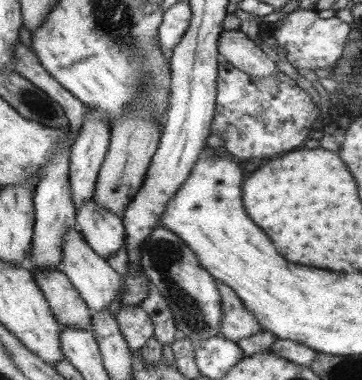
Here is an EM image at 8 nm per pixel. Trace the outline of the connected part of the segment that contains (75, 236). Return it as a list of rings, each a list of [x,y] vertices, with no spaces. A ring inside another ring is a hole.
[[[76,229],[68,231],[64,235],[64,241],[62,242],[64,243],[62,245],[63,259],[58,266],[58,270],[69,278],[69,281],[80,293],[92,315],[105,311],[110,306],[109,304],[119,297],[122,275],[118,274],[105,258],[96,254],[87,245],[81,232]]]

